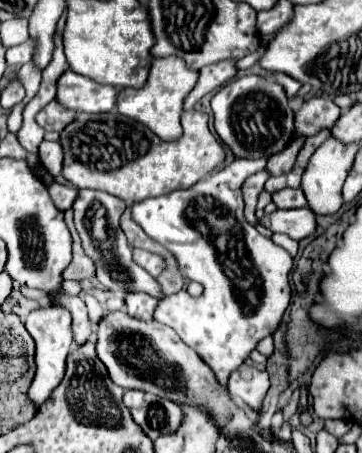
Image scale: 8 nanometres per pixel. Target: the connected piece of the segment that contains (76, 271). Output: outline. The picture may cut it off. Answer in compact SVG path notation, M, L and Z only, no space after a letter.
M65 211L65 223L69 227L72 236L72 260L69 267L63 271L63 279L87 279L95 275L95 263L91 257L87 257L83 250L81 239L78 235L75 225L73 225L73 211Z

